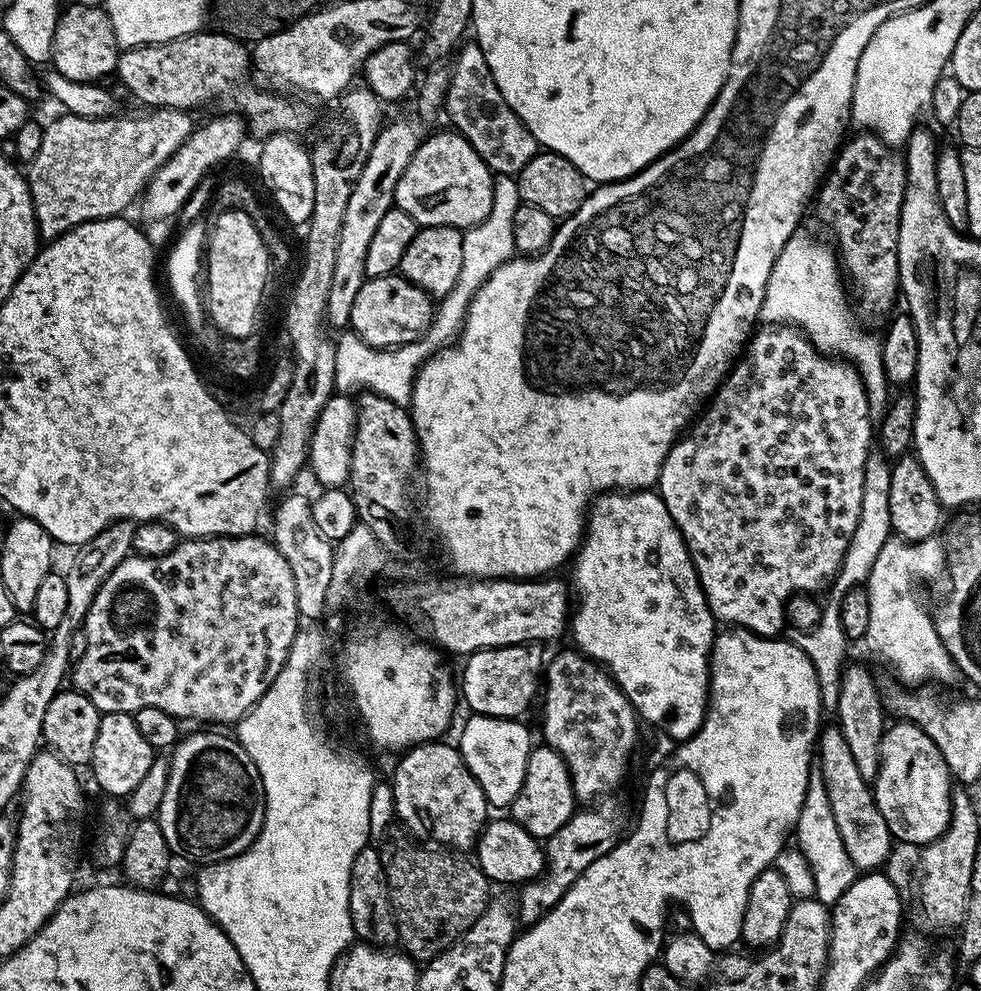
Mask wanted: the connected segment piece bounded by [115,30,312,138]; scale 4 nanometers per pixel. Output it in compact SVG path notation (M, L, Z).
M219 30L211 31L191 32L165 44L143 44L141 48L121 51L115 75L120 76L130 95L156 108L193 110L199 104L208 104L232 92L235 111L246 121L251 135L253 132L259 138L267 138L273 134L300 134L312 116L311 110L287 100L287 95L248 82L244 84L244 75L247 77L250 72L249 49L233 36L226 36Z

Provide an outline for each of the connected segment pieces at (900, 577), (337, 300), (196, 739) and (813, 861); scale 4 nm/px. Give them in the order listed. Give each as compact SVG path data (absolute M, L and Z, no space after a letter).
M939 539L918 540L900 544L895 548L895 543L889 542L884 545L882 554L874 558L874 566L870 570L866 581L866 591L869 600L869 628L866 637L866 644L869 644L874 651L880 652L880 660L892 667L892 672L900 680L905 680L908 686L924 686L927 680L941 680L948 684L955 676L958 676L958 669L946 646L942 644L940 630L937 621L932 621L926 605L920 601L916 593L916 587L920 580L932 580L936 575L943 573L946 568L946 557L944 545Z
M442 66L433 67L436 69L425 76L422 84L419 83L415 96L417 92L418 94L408 110L398 115L392 122L387 121L378 131L369 156L350 194L339 230L332 284L330 284L326 306L325 321L331 329L334 327L342 330L349 325L352 304L366 281L365 258L368 256L374 231L381 225L382 218L395 205L398 180L409 165L410 158L417 152L418 146L424 143L435 127L433 124L443 109L450 74L445 67L444 69L440 67Z
M210 730L214 732L196 732L193 734L193 736L188 736L186 735L175 745L174 751L171 753L170 756L170 761L171 764L169 766L169 776L168 776L168 781L166 782L166 788L165 788L165 793L162 795L162 802L160 804L160 808L157 809L155 813L155 819L159 821L160 823L160 828L162 832L163 838L165 838L166 842L168 843L169 850L171 852L171 855L173 857L178 858L178 856L185 856L186 859L188 860L197 860L197 865L203 866L206 864L218 864L220 863L221 860L229 860L230 857L236 856L240 852L246 851L246 849L251 846L256 841L256 836L257 834L260 833L260 827L262 826L262 822L264 821L264 801L262 799L262 789L260 786L260 775L258 774L258 770L254 766L254 762L250 758L250 754L246 754L246 750L243 748L243 746L240 745L239 740L233 738L231 735L228 736L219 736L218 733L219 731L216 730Z
M816 760L808 767L806 798L796 820L795 835L796 846L810 864L811 874L814 875L815 899L831 905L834 897L844 893L856 880L858 872L850 862L841 834L838 833L837 823L834 822L826 796L825 784L822 782L821 766Z

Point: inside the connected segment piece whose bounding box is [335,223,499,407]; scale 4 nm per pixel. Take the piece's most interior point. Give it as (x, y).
(390, 373)

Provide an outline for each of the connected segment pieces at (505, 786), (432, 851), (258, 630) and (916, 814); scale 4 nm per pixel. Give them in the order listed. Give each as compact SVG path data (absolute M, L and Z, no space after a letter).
M469 715L469 720L465 722L464 729L460 732L460 741L458 747L460 756L464 759L464 764L472 772L472 776L482 786L484 796L493 809L507 809L516 800L516 795L522 790L522 782L526 774L526 762L531 754L534 741L528 733L528 728L519 719L499 720L493 716Z
M396 832L393 836L386 837L380 844L378 863L384 868L389 892L388 903L395 916L399 943L413 961L427 962L434 959L439 952L444 952L449 946L457 943L467 933L468 927L487 910L490 903L490 881L479 864L469 857L469 861L464 857L467 855L457 854L452 850L441 850L436 846L423 848L411 840L411 835L408 836Z
M260 534L247 536L209 536L205 538L184 538L172 552L165 556L144 556L129 554L114 566L102 586L96 591L88 613L84 616L82 633L88 639L77 664L72 668L73 687L92 699L101 714L106 712L127 712L133 714L143 707L157 707L166 714L184 720L210 720L211 725L235 725L254 705L263 698L268 686L278 678L282 666L288 661L292 643L302 617L298 610L298 594L294 590L294 574L290 574L290 562L282 558L271 539L263 540Z
M907 722L885 731L880 743L880 769L874 781L876 805L897 841L923 846L932 844L947 829L952 817L954 784L938 746L926 733Z

